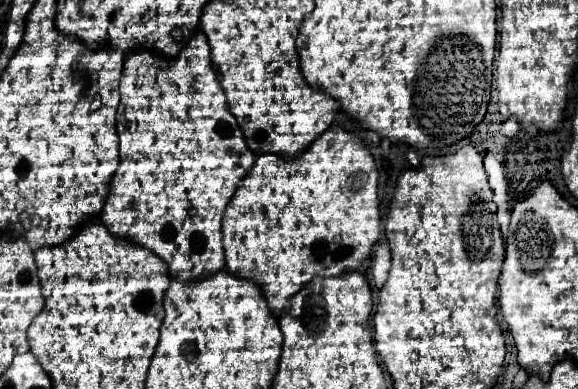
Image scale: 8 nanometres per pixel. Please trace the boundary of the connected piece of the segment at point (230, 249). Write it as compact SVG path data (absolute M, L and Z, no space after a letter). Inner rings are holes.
M331 126L327 132L323 132L301 156L297 158L283 158L277 154L259 154L255 160L255 166L249 170L249 174L243 180L243 186L235 192L235 198L229 202L225 216L223 216L223 246L225 246L225 268L227 272L253 280L261 290L263 296L267 298L267 306L271 306L271 314L275 314L275 318L283 316L283 310L287 310L287 306L291 306L291 296L295 296L303 286L307 286L307 282L313 282L313 278L331 278L343 272L351 272L351 270L361 270L363 262L371 258L373 254L373 246L377 244L379 236L381 236L381 216L379 216L379 198L377 198L377 168L373 162L373 156L369 154L369 150L365 148L365 144L351 132L345 132L337 126Z

